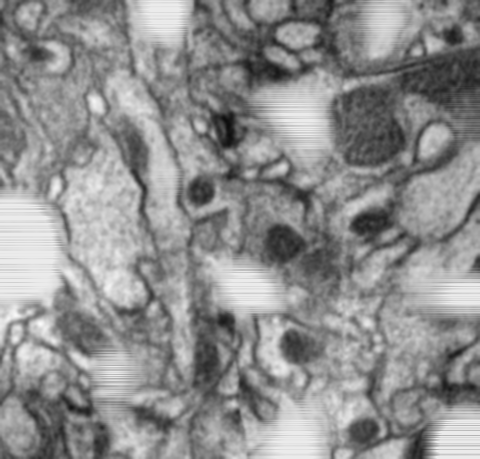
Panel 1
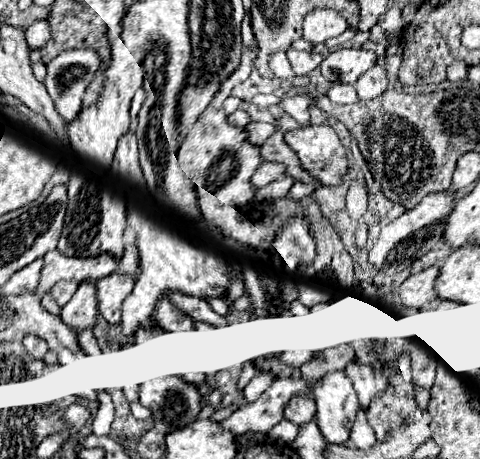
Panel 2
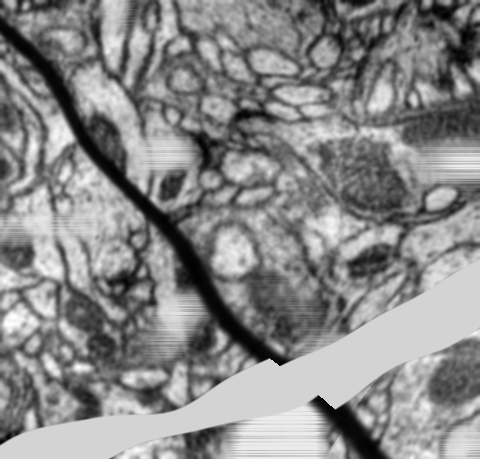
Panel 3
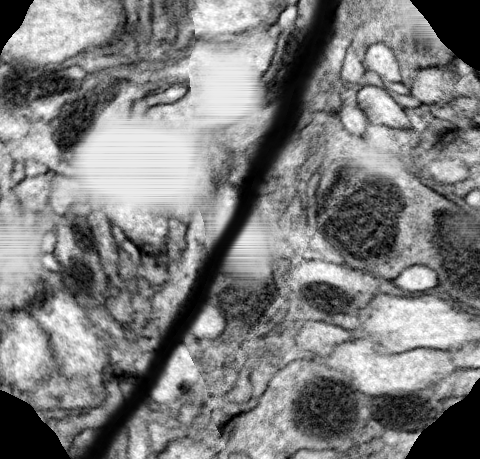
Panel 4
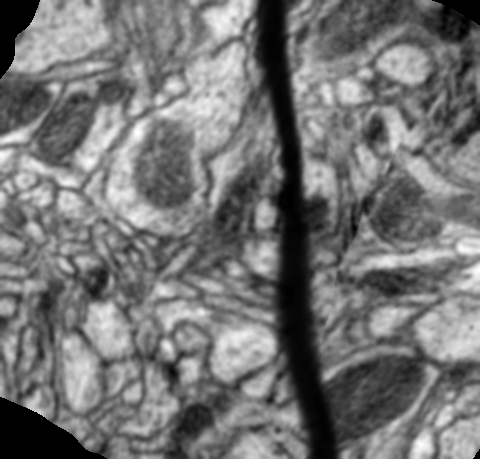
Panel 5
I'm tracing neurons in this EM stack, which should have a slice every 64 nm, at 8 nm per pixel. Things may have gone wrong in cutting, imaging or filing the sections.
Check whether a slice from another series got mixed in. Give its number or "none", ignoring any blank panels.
none

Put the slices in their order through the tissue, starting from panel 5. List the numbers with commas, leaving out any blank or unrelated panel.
5, 2, 4, 3, 1

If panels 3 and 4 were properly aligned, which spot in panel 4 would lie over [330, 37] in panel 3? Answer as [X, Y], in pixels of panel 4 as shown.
[437, 76]

